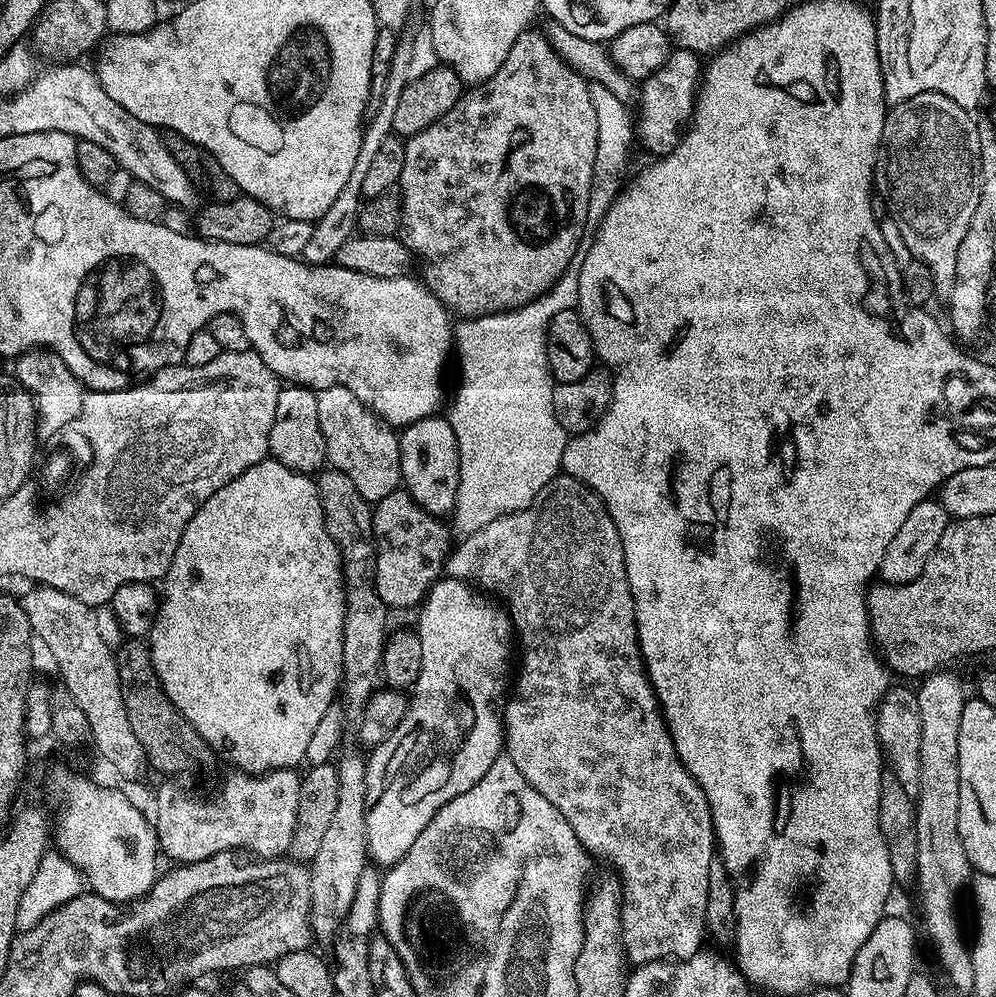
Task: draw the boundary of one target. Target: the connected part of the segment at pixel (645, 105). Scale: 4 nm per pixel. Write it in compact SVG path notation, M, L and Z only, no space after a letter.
M673 47L668 54L668 60L665 64L662 65L658 70L654 70L654 74L650 74L644 81L639 85L638 88L638 104L640 100L640 116L638 112L638 119L635 121L634 124L634 132L635 135L638 137L638 144L645 148L648 152L653 152L651 155L653 157L659 158L662 156L668 156L673 152L678 145L680 145L680 138L682 133L685 131L686 125L691 121L692 118L692 110L696 107L696 94L698 91L698 81L701 79L702 76L702 60L699 55L695 52L691 52L690 50L686 50L685 48L677 48Z

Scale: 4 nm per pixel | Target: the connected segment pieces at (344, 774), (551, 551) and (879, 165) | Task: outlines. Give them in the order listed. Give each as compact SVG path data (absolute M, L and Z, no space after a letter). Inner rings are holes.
M345 747L335 761L338 774L338 806L320 843L318 854L310 861L312 881L312 934L317 941L331 941L340 930L344 915L354 902L354 890L358 890L358 878L364 868L369 867L366 846L366 814L370 803L370 785L366 782L368 762L359 747Z
M558 474L541 490L541 492L539 492L539 494L536 495L535 502L526 510L518 510L514 514L506 514L502 518L490 522L490 526L482 526L482 530L478 530L474 534L463 537L463 539L449 551L448 558L444 562L444 572L447 573L451 579L464 580L477 589L491 594L493 597L501 596L501 598L496 598L499 598L507 605L506 611L508 615L512 617L512 627L518 633L519 643L520 640L524 643L524 653L522 653L521 656L519 653L518 656L518 664L520 660L520 677L518 677L517 680L515 677L514 687L511 689L510 695L507 697L504 705L504 748L506 749L506 754L512 759L514 766L518 766L522 778L526 778L526 782L530 782L530 786L534 786L534 790L538 790L538 794L542 794L542 798L546 798L546 802L550 802L550 806L554 806L554 810L558 810L558 814L562 814L562 818L566 818L566 822L570 822L570 826L574 830L578 842L584 847L584 851L591 854L593 857L601 856L606 863L613 864L613 866L616 867L617 873L615 872L615 875L622 885L620 917L622 918L622 938L624 939L624 954L627 963L632 966L639 966L642 964L649 964L655 960L670 960L673 962L689 960L691 956L701 951L703 944L700 943L706 940L704 919L706 918L706 898L708 897L708 887L710 886L710 866L714 863L714 853L717 851L716 833L712 830L712 815L708 810L708 799L704 797L704 791L698 786L696 779L686 771L682 766L682 762L676 756L676 751L672 745L672 735L668 732L668 727L664 725L664 713L661 712L660 704L656 701L656 694L652 691L652 683L648 681L648 670L644 663L644 656L640 653L640 639L636 633L634 598L632 597L632 587L628 585L626 562L622 554L622 542L618 538L618 530L614 526L614 522L610 518L606 506L594 493L592 493L591 488L586 487L583 482L574 479L573 476Z
M937 92L914 94L906 102L891 105L884 118L880 149L876 152L874 188L885 199L889 217L898 222L898 230L902 230L906 246L910 246L912 258L922 261L930 270L936 296L947 298L954 286L958 246L962 246L962 238L970 230L970 218L974 218L980 197L980 143L973 113Z

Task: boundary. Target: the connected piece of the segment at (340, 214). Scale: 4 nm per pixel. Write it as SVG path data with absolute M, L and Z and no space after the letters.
M401 35L397 39L394 56L388 67L386 90L378 97L378 106L373 116L371 113L371 116L365 123L362 142L359 144L357 161L354 162L353 169L350 170L349 180L342 186L341 193L338 194L337 198L334 198L334 203L330 206L329 210L326 210L326 214L313 223L310 241L306 244L306 249L303 250L301 256L301 259L304 260L305 263L315 266L333 261L338 250L341 249L342 243L346 242L349 237L355 233L359 221L360 206L364 198L361 194L362 183L366 180L368 167L371 167L372 160L375 159L375 155L378 154L379 147L381 147L386 138L393 133L395 107L398 106L399 99L402 96L402 90L405 89L405 86L407 86L410 81L412 53L413 35Z

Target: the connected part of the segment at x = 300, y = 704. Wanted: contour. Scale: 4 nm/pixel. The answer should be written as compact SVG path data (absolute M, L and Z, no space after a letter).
M266 458L250 466L250 470L238 474L234 482L226 482L222 490L210 494L210 498L202 502L194 518L190 518L186 530L182 530L182 542L178 542L178 550L174 550L174 562L170 562L170 570L163 578L162 587L162 603L150 633L150 647L154 670L170 702L174 702L186 722L198 730L200 737L211 746L217 757L224 759L225 756L233 769L259 774L273 768L295 769L300 766L296 764L303 765L306 746L318 722L322 722L322 714L326 714L328 707L337 699L344 679L344 571L340 565L340 550L326 530L315 479Z

